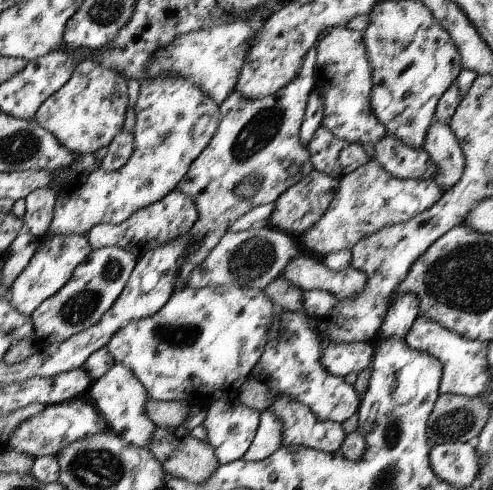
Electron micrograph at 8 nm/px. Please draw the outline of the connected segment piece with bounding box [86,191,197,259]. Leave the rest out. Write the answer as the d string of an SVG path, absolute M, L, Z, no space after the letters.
M172 191L162 200L137 210L129 219L119 225L102 223L93 226L86 235L92 249L120 247L130 251L139 259L148 251L154 250L158 245L165 245L181 235L188 234L196 221L197 208L193 198L183 192Z

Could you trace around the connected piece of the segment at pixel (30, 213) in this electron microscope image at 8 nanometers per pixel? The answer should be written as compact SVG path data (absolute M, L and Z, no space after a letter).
M41 188L25 196L25 213L23 214L22 232L37 238L47 234L56 204L56 192L50 188Z

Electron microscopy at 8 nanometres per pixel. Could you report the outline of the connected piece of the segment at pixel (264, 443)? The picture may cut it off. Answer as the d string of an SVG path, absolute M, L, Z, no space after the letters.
M272 411L260 412L260 422L250 448L243 454L247 461L261 461L268 458L282 446L282 423Z

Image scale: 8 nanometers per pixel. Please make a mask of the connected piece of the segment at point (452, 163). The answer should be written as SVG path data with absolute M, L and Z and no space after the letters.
M433 121L422 148L436 164L434 180L445 193L457 184L466 168L463 150L447 124Z

